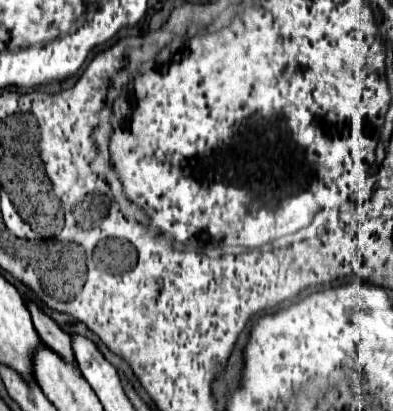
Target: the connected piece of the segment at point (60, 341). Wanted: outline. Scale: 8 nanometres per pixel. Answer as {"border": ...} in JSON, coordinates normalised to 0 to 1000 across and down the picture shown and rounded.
{"border":[[[64,730],[64,740],[74,745],[74,764],[79,764],[84,793],[94,798],[99,822],[104,822],[135,856],[145,856],[150,866],[160,866],[160,871],[191,881],[191,871],[186,871],[186,847],[181,847],[181,822],[150,798],[150,788],[145,788],[135,774],[125,774],[125,769],[104,754],[104,745],[99,745],[94,735]]]}

